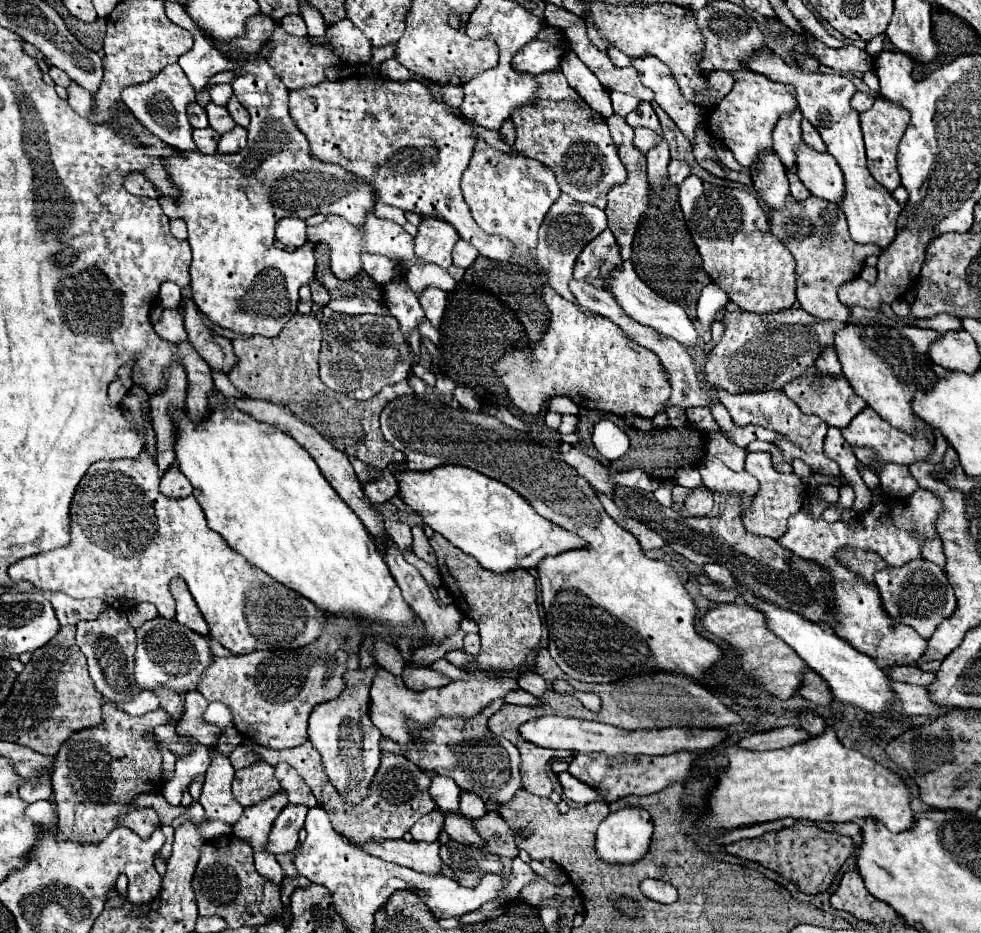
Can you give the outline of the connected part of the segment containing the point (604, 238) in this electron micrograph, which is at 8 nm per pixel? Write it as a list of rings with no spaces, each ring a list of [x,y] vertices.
[[[606,228],[580,252],[574,266],[574,280],[584,280],[596,288],[604,288],[606,276],[620,266],[620,248],[614,240],[614,234]]]

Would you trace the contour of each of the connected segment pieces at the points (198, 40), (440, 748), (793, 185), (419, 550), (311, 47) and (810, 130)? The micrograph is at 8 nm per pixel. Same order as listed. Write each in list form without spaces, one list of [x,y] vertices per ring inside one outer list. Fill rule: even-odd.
[[[198,32],[198,36],[194,36],[192,50],[186,52],[178,60],[178,64],[186,70],[186,76],[188,76],[190,84],[194,86],[194,90],[200,92],[206,86],[210,76],[228,71],[230,68],[237,68],[240,62],[224,58],[216,48],[210,48],[210,44],[206,40],[202,42],[202,34]]]
[[[496,700],[482,714],[478,714],[476,718],[466,720],[466,722],[462,722],[458,718],[438,718],[430,728],[414,724],[412,730],[426,742],[424,750],[402,750],[396,742],[382,736],[382,742],[380,742],[382,752],[388,750],[388,752],[402,754],[424,770],[432,770],[442,776],[450,776],[462,790],[476,792],[484,802],[488,802],[488,800],[490,800],[490,804],[508,802],[516,794],[516,790],[522,788],[520,770],[518,770],[520,760],[516,754],[516,746],[512,742],[508,742],[506,738],[494,736],[486,726],[488,718],[502,704],[504,704],[504,700]],[[452,724],[472,724],[472,726],[456,728],[456,734],[452,738]]]
[[[788,172],[788,180],[790,180],[790,192],[796,200],[806,200],[810,196],[810,192],[806,190],[806,186],[798,180],[798,174],[796,172]]]
[[[412,526],[412,538],[414,538],[414,542],[412,542],[414,554],[416,554],[418,558],[430,562],[430,564],[436,568],[434,552],[432,552],[432,548],[430,548],[430,544],[428,544],[428,538],[426,538],[426,534],[424,534],[424,530],[422,530],[420,526]]]
[[[348,18],[328,26],[326,34],[318,36],[318,38],[290,36],[286,30],[282,30],[280,24],[276,24],[270,40],[264,46],[270,48],[268,64],[274,68],[274,72],[280,76],[280,80],[284,82],[284,86],[288,90],[326,82],[326,68],[332,68],[332,66],[334,68],[344,68],[344,66],[354,68],[360,64],[368,64],[372,58],[372,46],[370,46],[368,38]]]
[[[806,118],[802,120],[802,140],[804,140],[810,148],[814,148],[816,152],[826,152],[826,144],[822,142],[818,130],[816,130],[810,122],[806,122]]]

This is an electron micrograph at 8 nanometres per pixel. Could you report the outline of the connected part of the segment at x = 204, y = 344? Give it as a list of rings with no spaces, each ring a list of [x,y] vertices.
[[[192,298],[184,300],[182,304],[182,314],[184,314],[184,324],[188,332],[188,342],[196,348],[196,352],[210,364],[212,370],[222,370],[228,372],[236,364],[236,356],[232,352],[232,344],[228,338],[216,334],[210,330],[198,306],[194,304]]]

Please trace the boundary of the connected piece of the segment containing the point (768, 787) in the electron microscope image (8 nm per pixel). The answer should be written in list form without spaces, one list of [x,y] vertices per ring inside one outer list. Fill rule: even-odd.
[[[826,728],[822,736],[814,736],[802,744],[780,750],[750,752],[731,746],[724,750],[724,754],[730,764],[718,772],[718,786],[710,794],[708,816],[698,824],[702,832],[706,828],[738,828],[786,816],[812,822],[852,822],[854,818],[874,818],[890,832],[906,832],[916,824],[914,810],[910,808],[910,786],[896,772],[880,766],[856,750],[842,746],[832,728]]]

